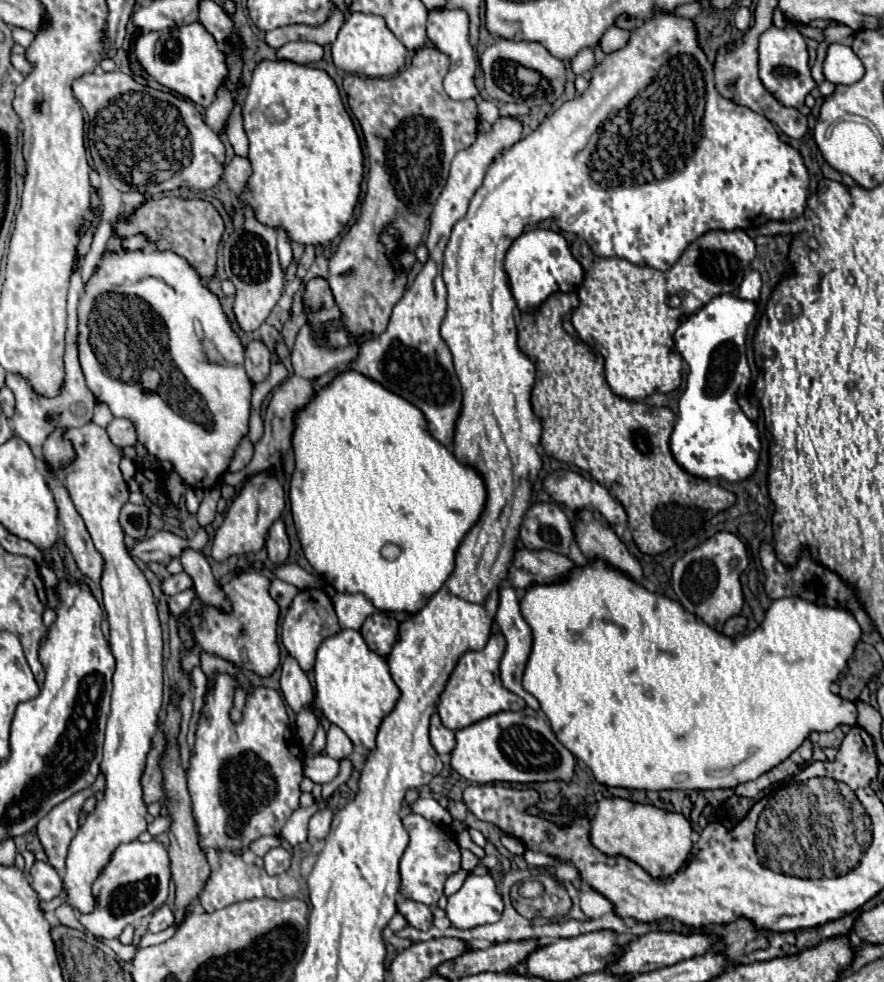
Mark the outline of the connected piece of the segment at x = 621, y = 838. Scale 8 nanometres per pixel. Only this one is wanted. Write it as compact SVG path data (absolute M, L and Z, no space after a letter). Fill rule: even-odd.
M601 799L591 821L591 845L605 855L623 855L643 867L651 877L671 877L689 857L691 827L683 815L657 811L657 807L625 801Z

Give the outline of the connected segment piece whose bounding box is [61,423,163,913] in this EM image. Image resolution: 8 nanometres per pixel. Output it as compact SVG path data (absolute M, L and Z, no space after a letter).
M95 423L83 427L69 427L63 437L71 443L75 457L61 473L65 487L79 515L83 517L95 549L101 553L105 567L101 577L105 611L111 627L111 653L115 657L111 715L107 719L105 749L101 761L101 773L105 777L103 799L97 801L93 813L87 815L71 841L67 855L65 889L69 905L79 913L93 911L91 883L97 879L101 867L109 861L119 843L135 841L145 829L147 805L143 803L141 777L145 771L147 755L157 733L159 711L163 705L163 639L157 609L153 603L151 587L125 547L123 531L119 525L119 511L129 501L129 487L119 471L121 453L109 443L105 429Z

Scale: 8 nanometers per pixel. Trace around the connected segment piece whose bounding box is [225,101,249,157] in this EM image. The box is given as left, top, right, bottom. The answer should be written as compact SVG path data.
M239 101L235 103L233 111L231 111L229 117L227 117L227 123L225 123L225 135L227 135L229 143L233 145L235 153L245 157L249 145L247 145L247 135L245 135L245 131L243 131L243 121L241 121L241 103L239 103Z

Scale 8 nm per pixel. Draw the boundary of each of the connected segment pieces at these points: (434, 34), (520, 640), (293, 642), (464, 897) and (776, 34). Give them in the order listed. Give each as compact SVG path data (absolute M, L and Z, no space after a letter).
M435 9L429 13L427 19L427 37L429 41L449 55L451 59L451 69L449 77L445 77L445 91L451 99L455 101L465 101L465 99L475 99L479 95L475 87L475 69L477 69L477 59L473 53L473 47L469 45L469 19L465 11L449 11L449 9Z
M505 587L501 589L501 599L499 599L499 609L497 609L497 617L495 617L501 633L505 635L507 639L507 649L501 657L501 683L505 685L505 689L513 691L515 695L519 695L521 699L525 699L525 703L531 707L531 709L539 709L539 703L533 695L529 695L523 685L521 685L521 677L523 677L523 671L525 671L525 665L527 665L527 659L529 659L529 653L531 653L531 627L525 623L523 615L521 615L521 607L519 607L519 597L515 593L513 587Z
M303 589L295 595L295 599L283 619L281 637L283 637L283 645L287 647L287 651L301 663L301 667L305 667L305 671L309 671L313 667L317 647L321 645L325 635L335 635L339 629L341 627L337 623L337 615L335 615L331 599L327 599L325 593L321 595L319 589Z
M471 873L463 887L449 897L447 917L457 929L473 929L477 925L495 923L501 919L503 901L495 889L491 875Z
M789 21L785 27L771 25L767 31L761 33L757 51L759 51L759 79L765 85L765 89L781 105L801 109L805 103L805 97L811 93L811 89L817 87L817 83L811 77L807 45L805 45L805 37L799 33L799 29Z

